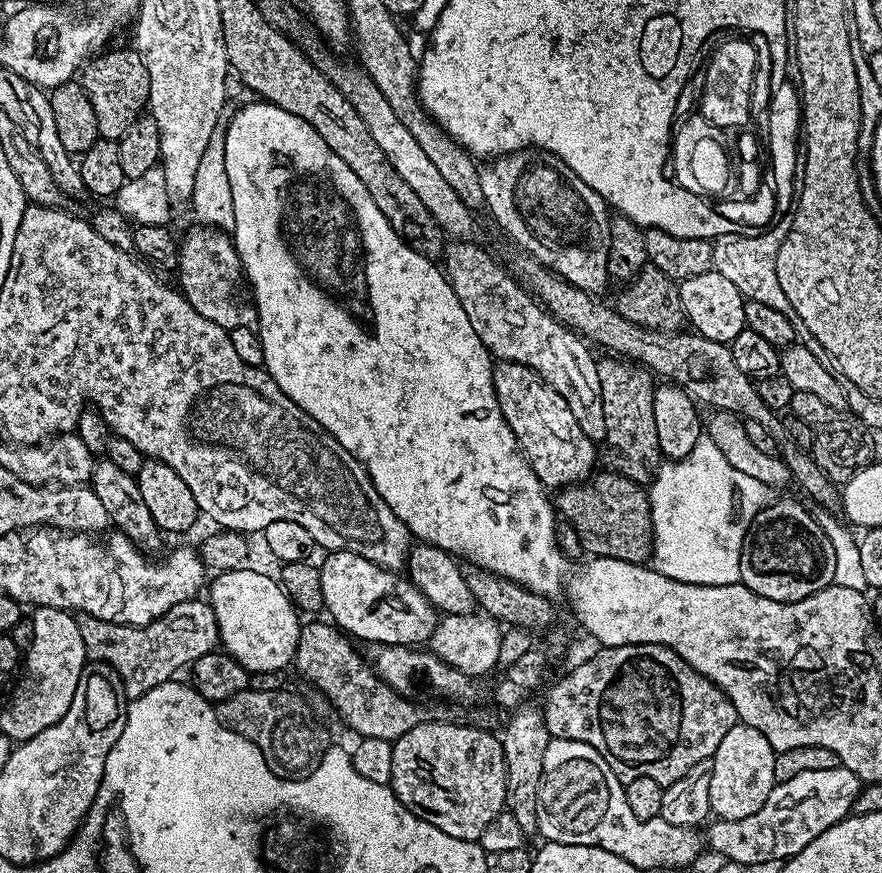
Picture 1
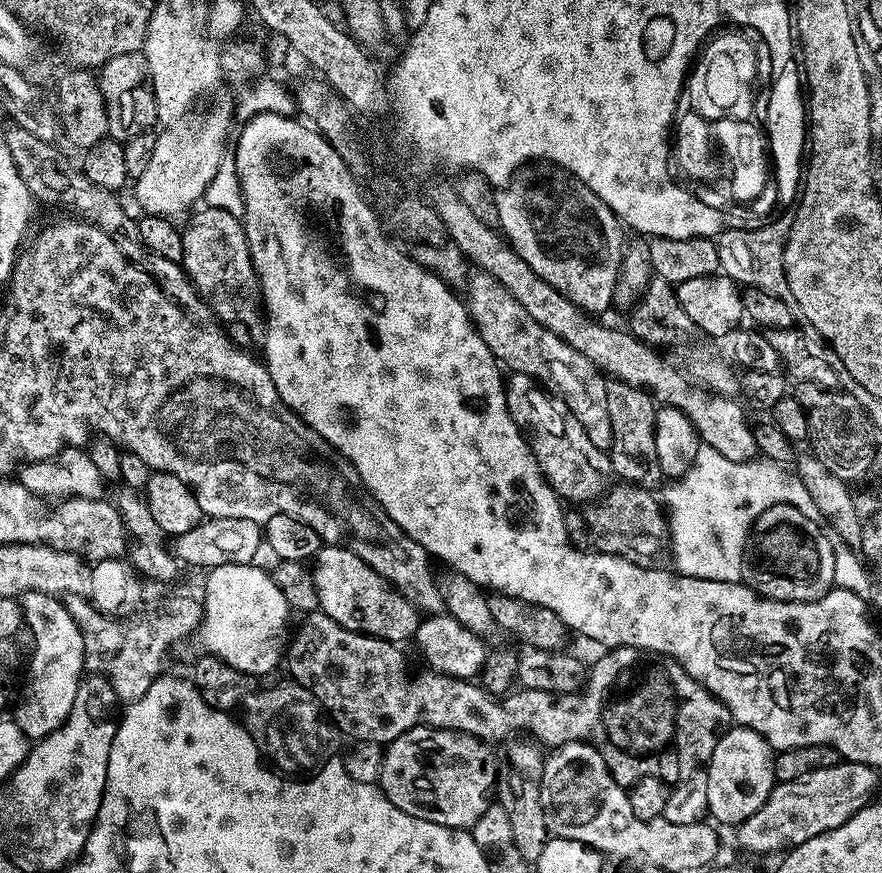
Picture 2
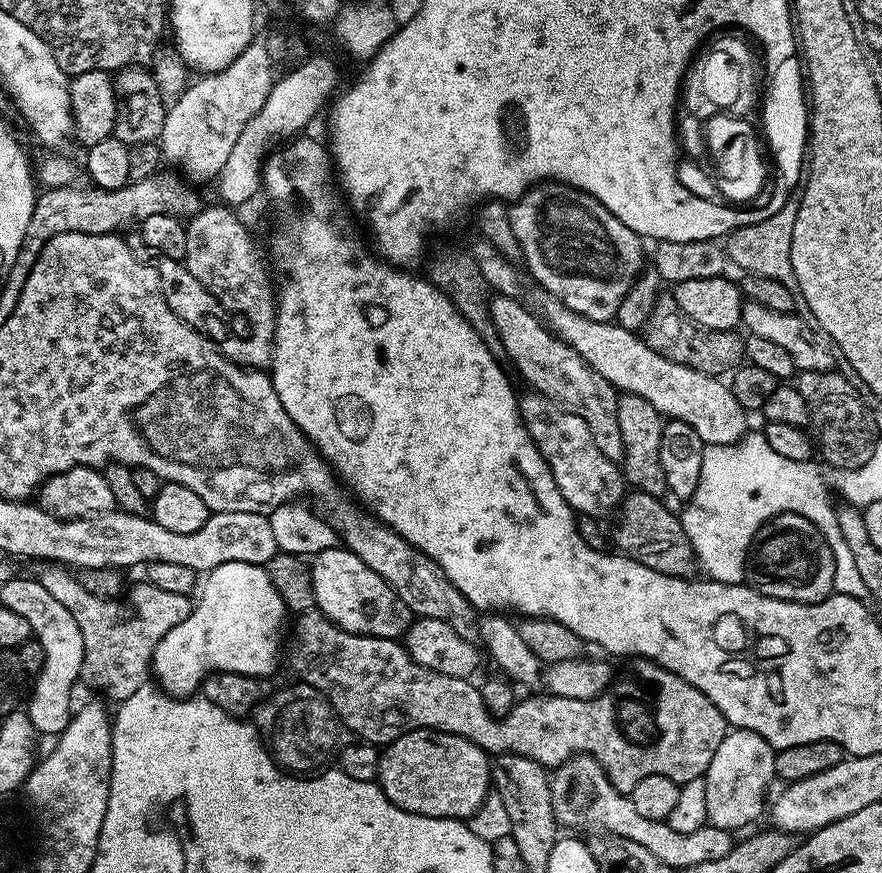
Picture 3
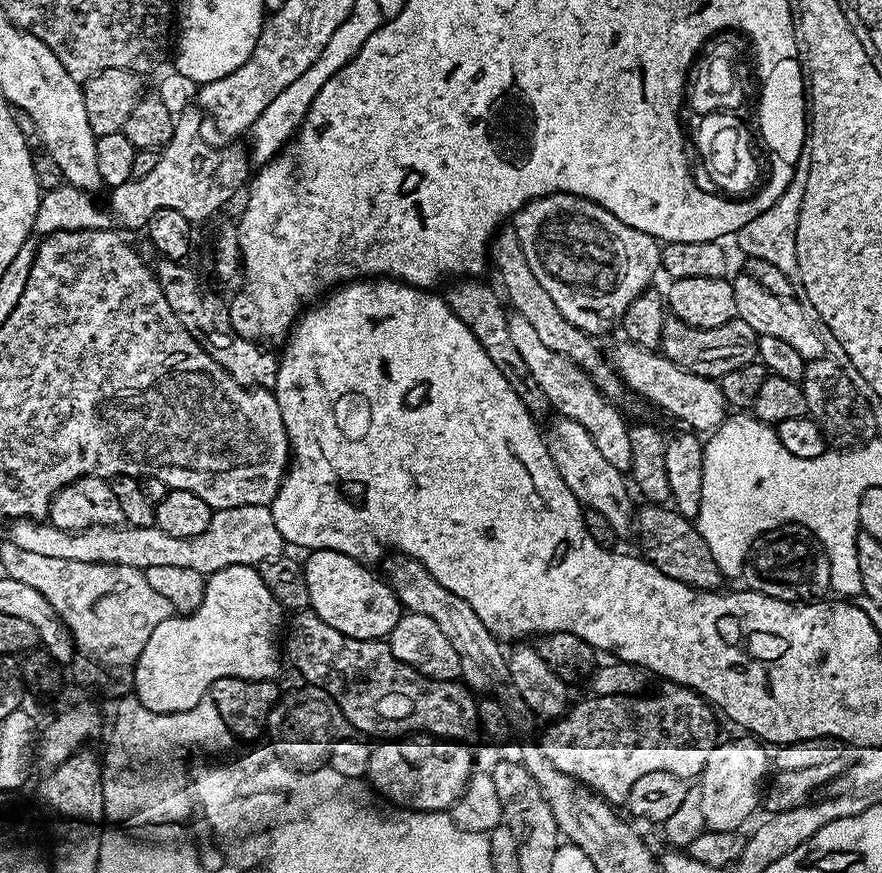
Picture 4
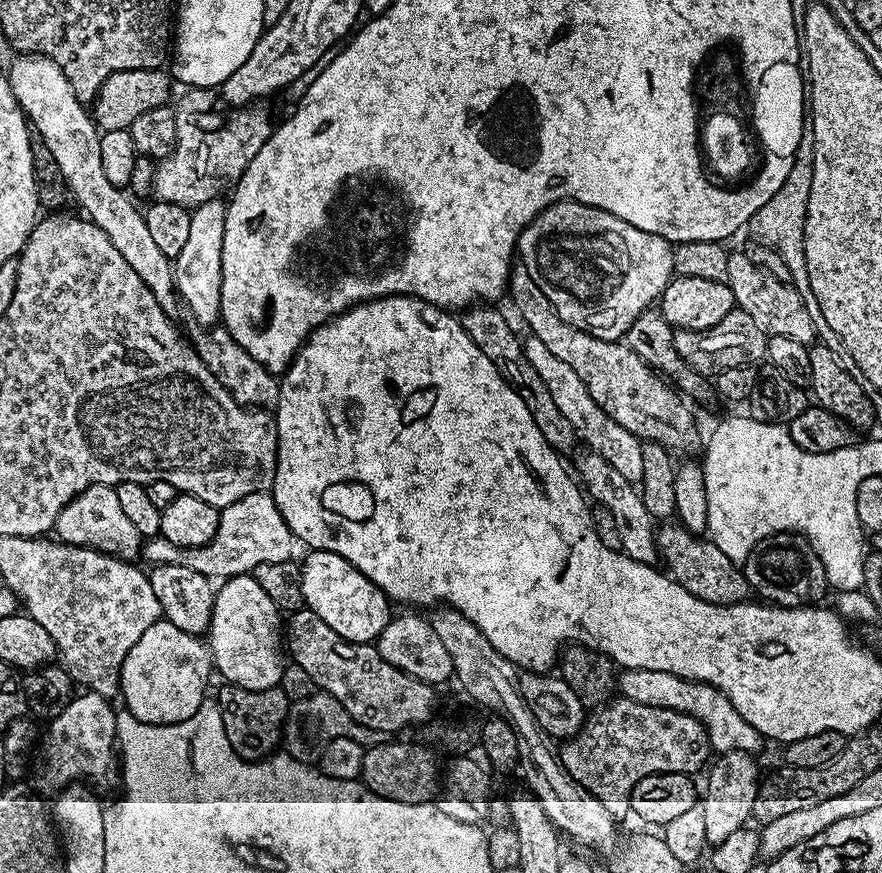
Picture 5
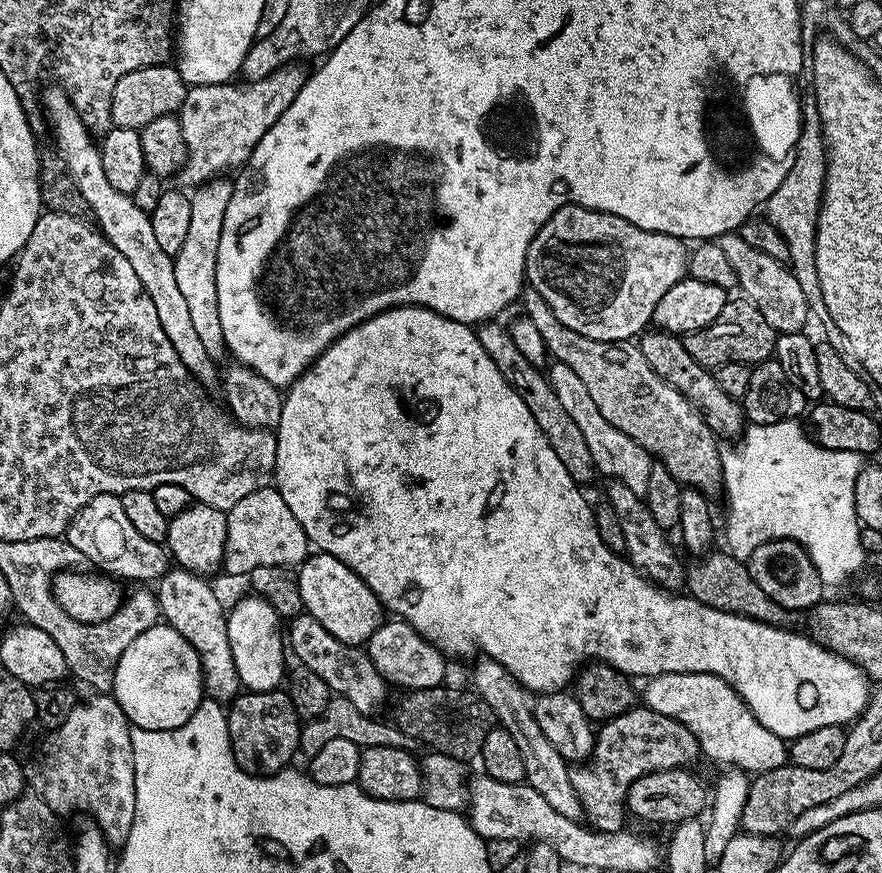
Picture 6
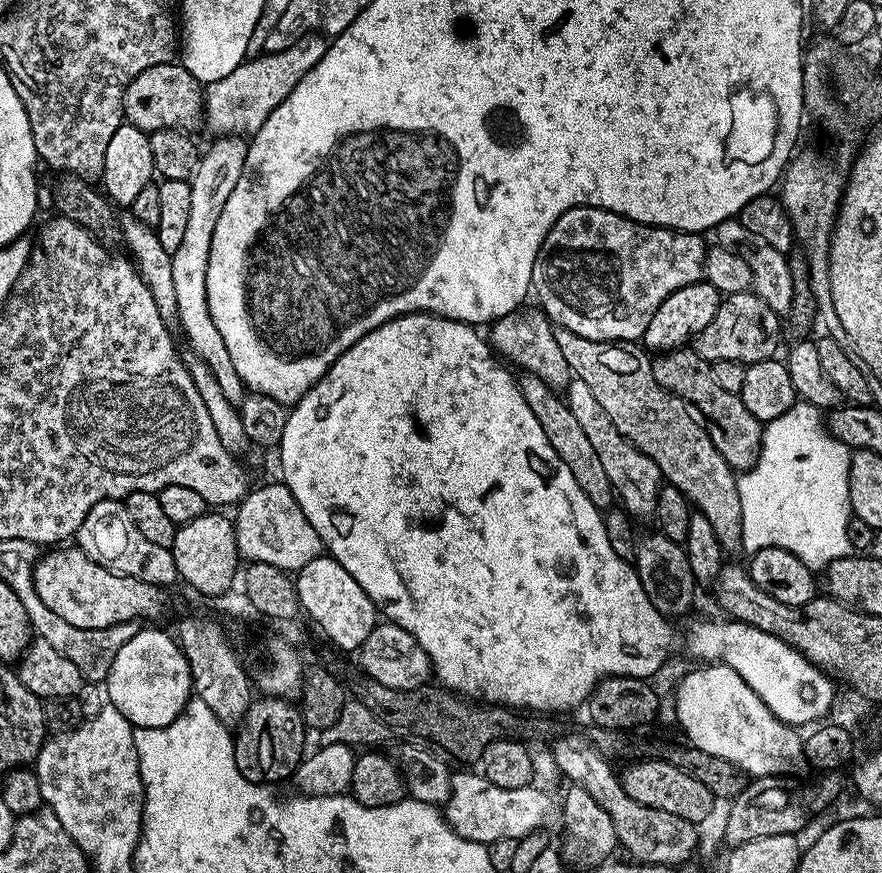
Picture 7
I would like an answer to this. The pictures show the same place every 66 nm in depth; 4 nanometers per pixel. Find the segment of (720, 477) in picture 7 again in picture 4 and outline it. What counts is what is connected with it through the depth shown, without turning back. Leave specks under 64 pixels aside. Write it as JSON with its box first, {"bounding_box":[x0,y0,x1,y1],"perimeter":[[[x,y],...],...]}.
{"bounding_box":[489,223,626,402],"perimeter":[[[505,223],[497,229],[491,244],[489,245],[489,255],[492,264],[498,267],[500,272],[500,280],[504,284],[505,299],[510,300],[515,315],[522,316],[530,326],[537,331],[538,338],[545,347],[556,354],[562,354],[570,358],[591,378],[598,390],[605,397],[613,402],[620,401],[619,399],[626,394],[626,386],[607,357],[600,352],[593,337],[587,332],[580,331],[573,326],[564,315],[558,310],[551,301],[550,294],[547,294],[543,289],[542,284],[538,282],[534,276],[534,272],[530,270],[529,263],[526,261],[526,254],[522,251],[522,244],[518,240],[516,227],[513,223]]]}

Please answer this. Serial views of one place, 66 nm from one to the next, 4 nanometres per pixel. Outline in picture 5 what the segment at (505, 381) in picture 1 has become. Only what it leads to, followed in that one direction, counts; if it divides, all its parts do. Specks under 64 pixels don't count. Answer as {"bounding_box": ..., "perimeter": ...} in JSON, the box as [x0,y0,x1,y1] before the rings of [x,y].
{"bounding_box":[575,451,658,565],"perimeter":[[[585,451],[583,455],[576,460],[575,475],[578,477],[583,491],[597,505],[610,510],[611,517],[615,521],[615,527],[619,531],[619,537],[622,538],[620,551],[638,562],[655,565],[658,560],[658,549],[656,547],[658,528],[652,519],[650,510],[646,510],[639,491],[633,484],[626,482],[626,478],[622,478],[622,474],[618,474],[618,470],[614,470],[614,466],[610,466],[610,462],[606,462],[606,458],[589,451]]]}

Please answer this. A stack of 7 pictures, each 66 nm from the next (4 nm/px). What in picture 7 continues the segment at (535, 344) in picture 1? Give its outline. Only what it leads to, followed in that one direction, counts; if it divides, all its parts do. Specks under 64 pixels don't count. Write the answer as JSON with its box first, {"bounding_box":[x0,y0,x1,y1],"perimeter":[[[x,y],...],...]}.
{"bounding_box":[566,378,662,521],"perimeter":[[[575,378],[569,379],[566,385],[566,399],[570,406],[570,414],[574,414],[576,421],[582,425],[586,439],[598,453],[598,459],[612,483],[612,491],[618,497],[624,511],[637,521],[644,520],[647,516],[648,519],[655,517],[658,494],[662,487],[658,466],[618,432],[617,426],[614,426],[607,417],[606,411],[602,410],[601,403],[594,398],[593,391],[586,386],[586,383]]]}

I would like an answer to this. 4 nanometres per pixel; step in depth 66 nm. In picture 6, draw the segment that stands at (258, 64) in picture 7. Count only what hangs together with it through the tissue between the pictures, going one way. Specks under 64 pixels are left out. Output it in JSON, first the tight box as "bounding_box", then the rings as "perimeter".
{"bounding_box":[178,66,306,188],"perimeter":[[[300,66],[281,68],[266,78],[254,81],[191,85],[178,113],[187,146],[187,160],[178,175],[184,188],[197,188],[223,175],[227,168],[243,167],[250,154],[262,142],[262,134],[282,118],[286,106],[298,98],[306,72]]]}

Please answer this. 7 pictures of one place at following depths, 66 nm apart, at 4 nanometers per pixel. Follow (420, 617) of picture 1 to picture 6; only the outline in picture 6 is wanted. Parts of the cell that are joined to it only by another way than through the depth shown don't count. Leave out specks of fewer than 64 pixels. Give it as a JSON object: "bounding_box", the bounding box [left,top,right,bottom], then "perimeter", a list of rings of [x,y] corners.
{"bounding_box":[298,551,380,646],"perimeter":[[[317,551],[299,565],[298,575],[304,612],[316,618],[334,638],[360,646],[372,637],[374,630],[380,628],[380,599],[376,597],[374,590],[370,590],[370,586],[366,586],[366,582],[362,582],[362,578],[358,578],[358,574],[354,574],[354,570],[350,570],[350,566],[346,566],[338,558]]]}

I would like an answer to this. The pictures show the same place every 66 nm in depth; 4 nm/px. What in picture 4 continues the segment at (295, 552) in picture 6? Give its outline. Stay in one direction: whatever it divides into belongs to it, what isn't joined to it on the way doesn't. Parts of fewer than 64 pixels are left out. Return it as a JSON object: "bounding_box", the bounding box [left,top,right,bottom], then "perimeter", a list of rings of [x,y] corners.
{"bounding_box":[7,504,286,574],"perimeter":[[[265,504],[254,506],[238,506],[237,508],[218,508],[213,511],[210,526],[202,530],[202,534],[194,534],[190,538],[174,538],[166,534],[166,530],[158,527],[133,528],[131,526],[102,526],[87,528],[81,532],[58,530],[50,522],[35,520],[18,520],[11,525],[7,539],[14,546],[22,546],[22,550],[31,550],[33,554],[46,554],[46,558],[70,558],[70,562],[94,562],[95,564],[121,564],[134,566],[141,570],[154,566],[182,566],[190,570],[198,570],[211,574],[218,570],[226,570],[226,566],[251,564],[258,566],[262,561],[273,560],[283,555],[286,545],[274,523],[271,507]]]}

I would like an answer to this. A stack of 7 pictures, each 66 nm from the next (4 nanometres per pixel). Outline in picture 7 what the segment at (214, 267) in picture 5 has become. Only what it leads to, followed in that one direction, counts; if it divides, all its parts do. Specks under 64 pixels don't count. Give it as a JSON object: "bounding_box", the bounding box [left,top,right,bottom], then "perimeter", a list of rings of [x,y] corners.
{"bounding_box":[172,138,248,405],"perimeter":[[[218,138],[214,144],[199,157],[196,172],[190,183],[190,219],[178,250],[172,253],[172,269],[174,270],[174,294],[178,297],[178,324],[182,326],[188,338],[187,347],[206,362],[210,374],[222,388],[222,394],[233,405],[239,405],[246,395],[242,378],[238,378],[234,362],[230,358],[230,350],[226,350],[226,342],[222,342],[222,334],[218,334],[218,326],[214,326],[214,318],[210,318],[210,306],[206,302],[206,266],[210,260],[210,242],[214,236],[214,226],[218,226],[218,218],[222,214],[222,206],[226,206],[226,198],[230,198],[238,178],[242,174],[244,159],[248,153],[248,145],[240,138]]]}

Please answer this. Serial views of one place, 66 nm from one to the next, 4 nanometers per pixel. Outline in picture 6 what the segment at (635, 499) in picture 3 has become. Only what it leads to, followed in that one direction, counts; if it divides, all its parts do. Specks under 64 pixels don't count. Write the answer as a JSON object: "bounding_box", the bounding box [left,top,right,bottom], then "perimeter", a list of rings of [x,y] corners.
{"bounding_box":[686,550,789,626],"perimeter":[[[713,550],[692,564],[689,563],[686,568],[686,588],[694,599],[714,610],[754,618],[758,622],[767,624],[784,626],[789,623],[789,609],[778,606],[778,602],[774,602],[774,598],[770,598],[770,594],[765,594],[758,586],[758,582],[754,582],[754,578],[750,578],[747,563],[734,558],[732,553],[727,550],[721,550],[721,552]]]}

